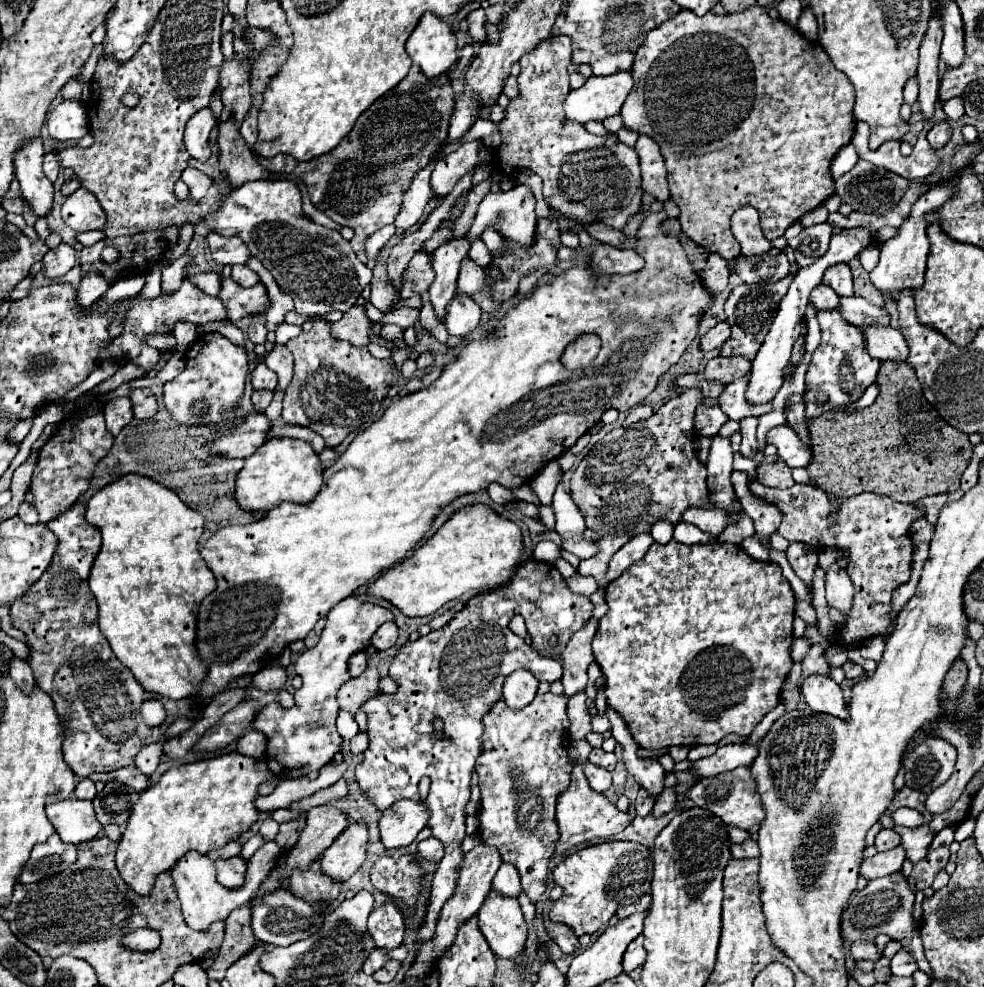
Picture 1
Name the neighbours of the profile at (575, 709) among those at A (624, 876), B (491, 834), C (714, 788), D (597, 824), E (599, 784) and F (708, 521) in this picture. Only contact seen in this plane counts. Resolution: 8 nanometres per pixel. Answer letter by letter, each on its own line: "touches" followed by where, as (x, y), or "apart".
A: apart
B: touches (568, 720)
C: apart
D: touches (577, 740)
E: apart
F: apart

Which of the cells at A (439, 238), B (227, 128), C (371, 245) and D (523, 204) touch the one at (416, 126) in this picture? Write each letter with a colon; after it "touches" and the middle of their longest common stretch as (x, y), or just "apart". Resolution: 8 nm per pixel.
A: apart
B: touches (260, 164)
C: touches (379, 229)
D: apart

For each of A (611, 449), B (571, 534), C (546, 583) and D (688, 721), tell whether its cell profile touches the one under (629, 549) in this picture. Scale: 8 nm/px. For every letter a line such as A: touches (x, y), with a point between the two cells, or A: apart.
A: touches (620, 548)
B: apart
C: apart
D: touches (631, 565)

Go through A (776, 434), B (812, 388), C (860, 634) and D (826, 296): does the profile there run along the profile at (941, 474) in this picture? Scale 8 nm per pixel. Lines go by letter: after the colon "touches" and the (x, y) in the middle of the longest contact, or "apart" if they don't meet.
A: touches (811, 458)
B: touches (877, 372)
C: touches (876, 493)
D: apart

